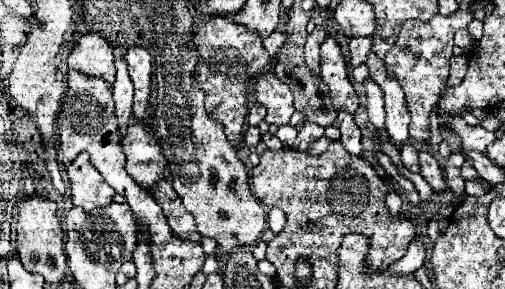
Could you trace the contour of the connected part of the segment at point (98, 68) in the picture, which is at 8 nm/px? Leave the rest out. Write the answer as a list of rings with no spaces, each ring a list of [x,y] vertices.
[[[83,35],[83,39],[75,43],[73,51],[67,57],[68,67],[83,71],[93,77],[103,77],[109,85],[113,85],[115,81],[113,59],[115,59],[115,49],[117,49],[115,45],[111,45],[113,39],[99,39],[99,35],[93,35],[93,43],[91,43],[87,37],[89,35]]]

